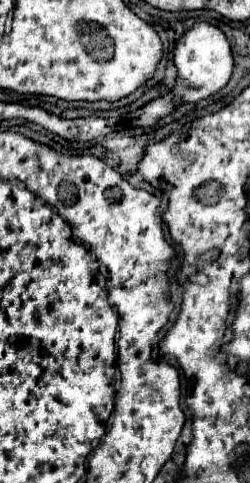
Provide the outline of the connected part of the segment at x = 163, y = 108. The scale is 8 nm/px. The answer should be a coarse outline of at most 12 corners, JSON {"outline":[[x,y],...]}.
{"outline":[[196,23],[174,47],[176,87],[136,111],[154,127],[200,103],[234,71],[224,33]]}

